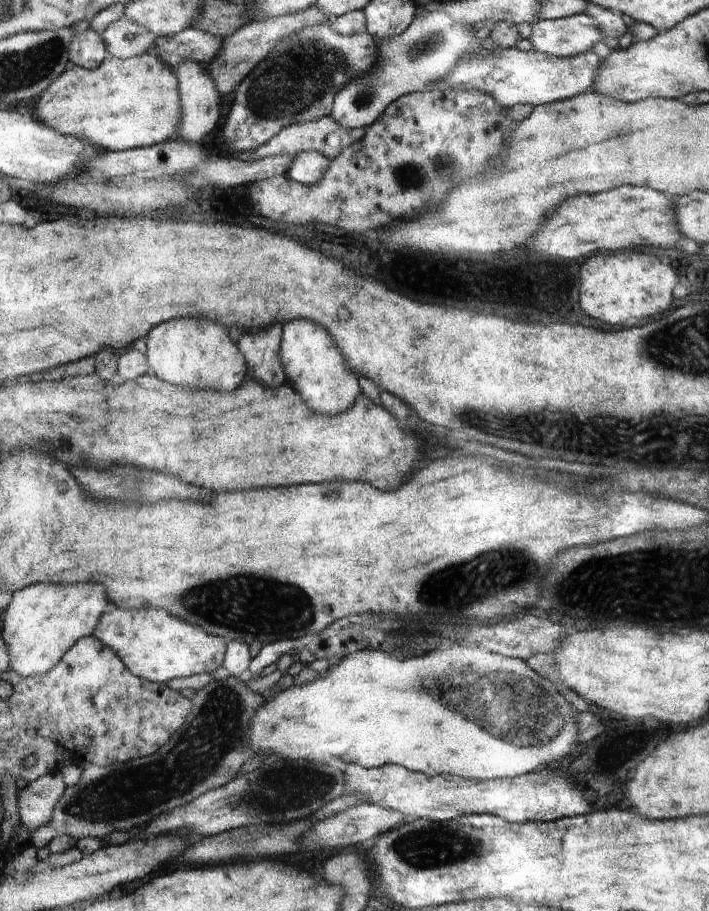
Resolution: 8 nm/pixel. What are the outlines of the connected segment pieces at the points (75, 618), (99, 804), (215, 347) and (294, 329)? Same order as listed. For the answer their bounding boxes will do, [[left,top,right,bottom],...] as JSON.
[[2,584,110,677],[32,677,266,847],[147,318,246,392],[280,320,360,416]]

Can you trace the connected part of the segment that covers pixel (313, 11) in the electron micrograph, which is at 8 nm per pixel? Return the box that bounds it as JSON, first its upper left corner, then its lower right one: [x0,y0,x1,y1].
[207,6,333,95]

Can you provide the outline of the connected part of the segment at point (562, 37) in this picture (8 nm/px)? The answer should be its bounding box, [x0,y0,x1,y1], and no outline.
[532,14,603,57]

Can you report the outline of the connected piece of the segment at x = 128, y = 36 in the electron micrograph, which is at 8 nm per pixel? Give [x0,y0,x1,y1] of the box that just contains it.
[103,15,158,59]

